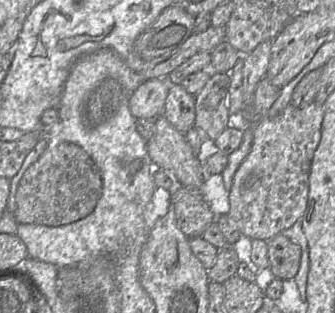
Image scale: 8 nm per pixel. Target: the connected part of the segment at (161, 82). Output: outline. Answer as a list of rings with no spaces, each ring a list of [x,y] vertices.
[[[169,77],[144,81],[128,99],[131,114],[136,119],[156,119],[162,116],[171,85]]]

